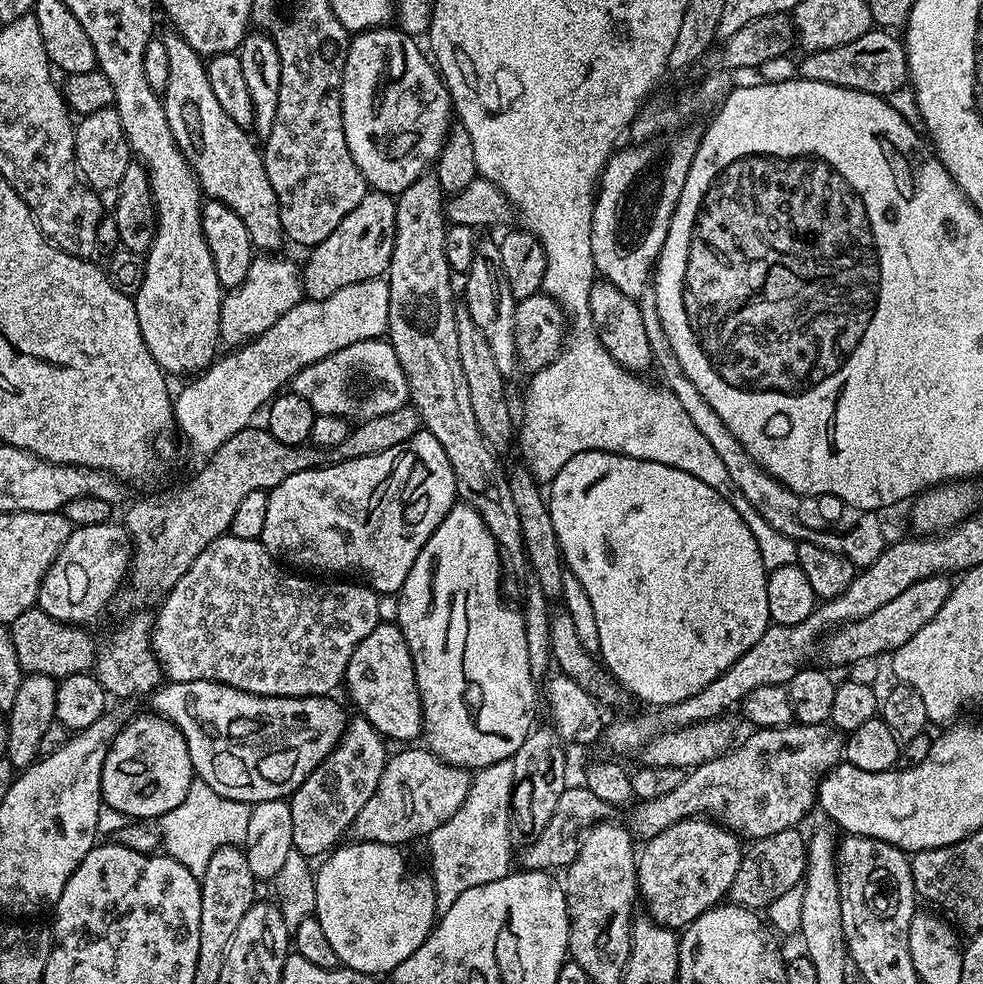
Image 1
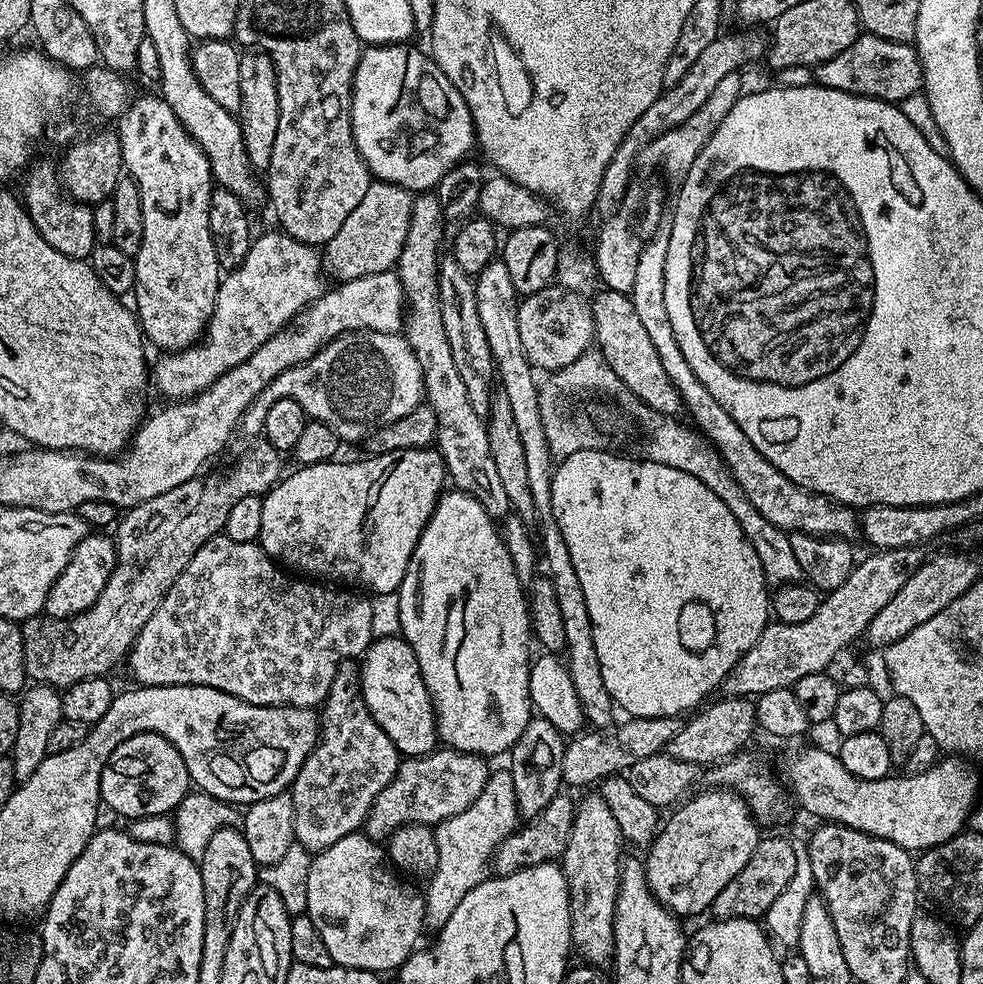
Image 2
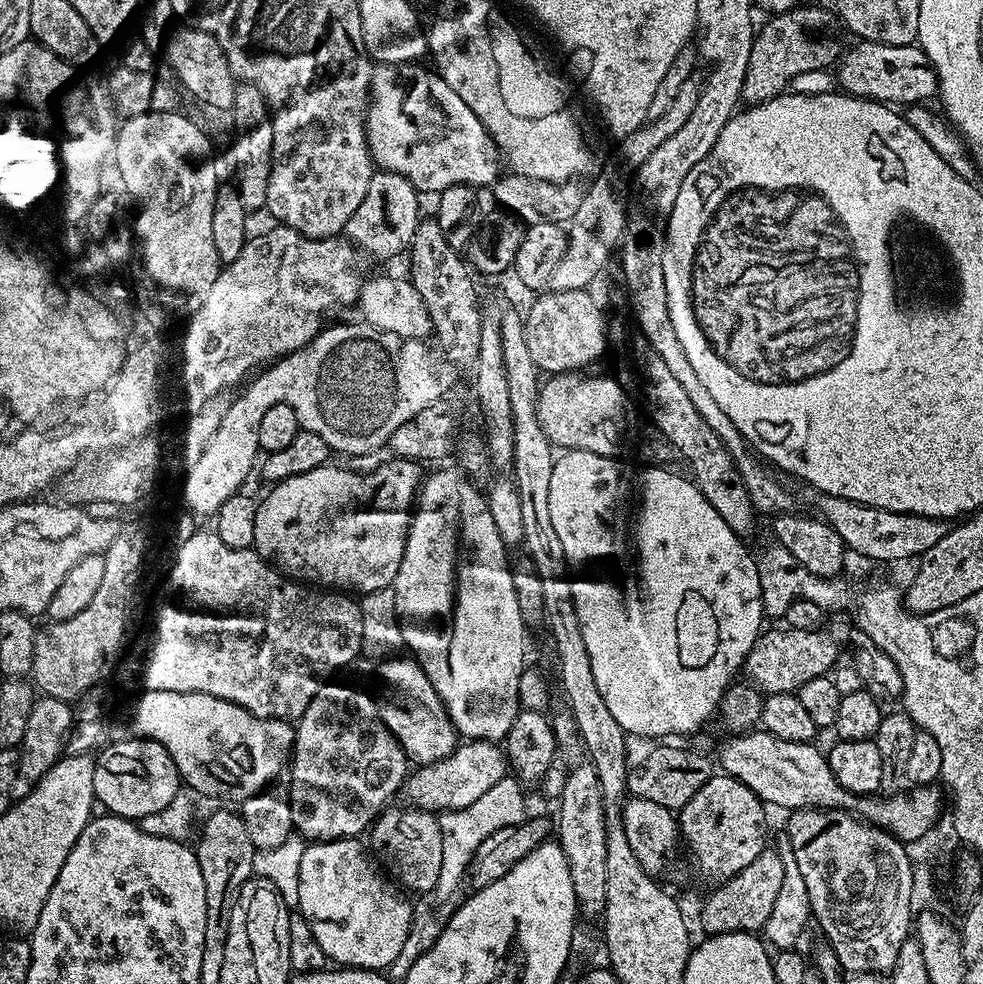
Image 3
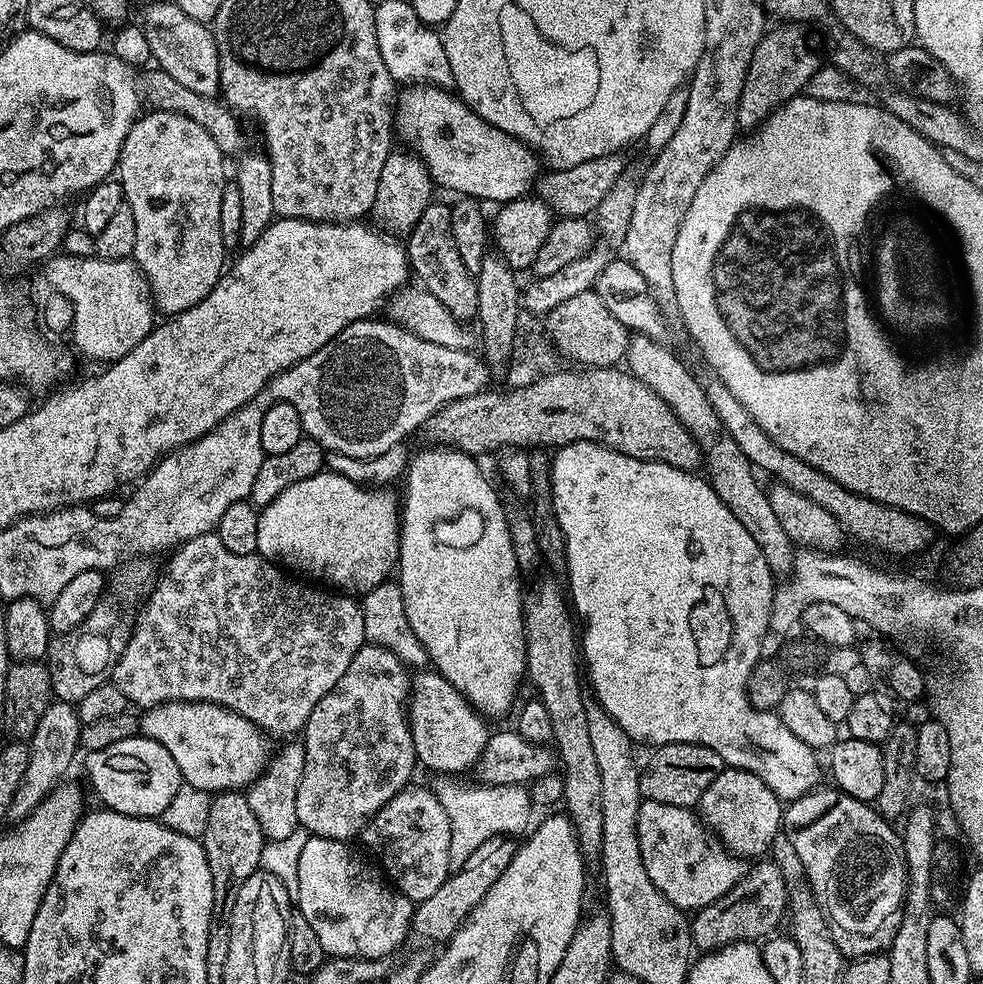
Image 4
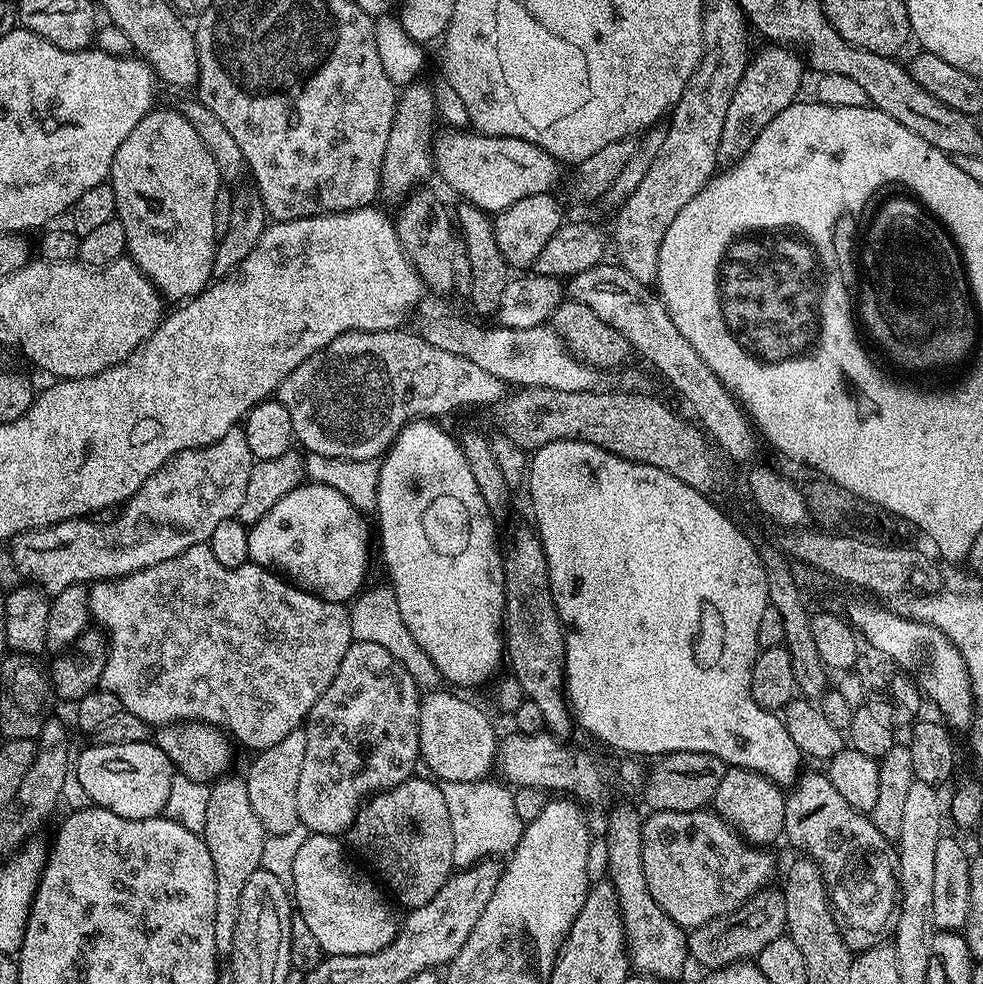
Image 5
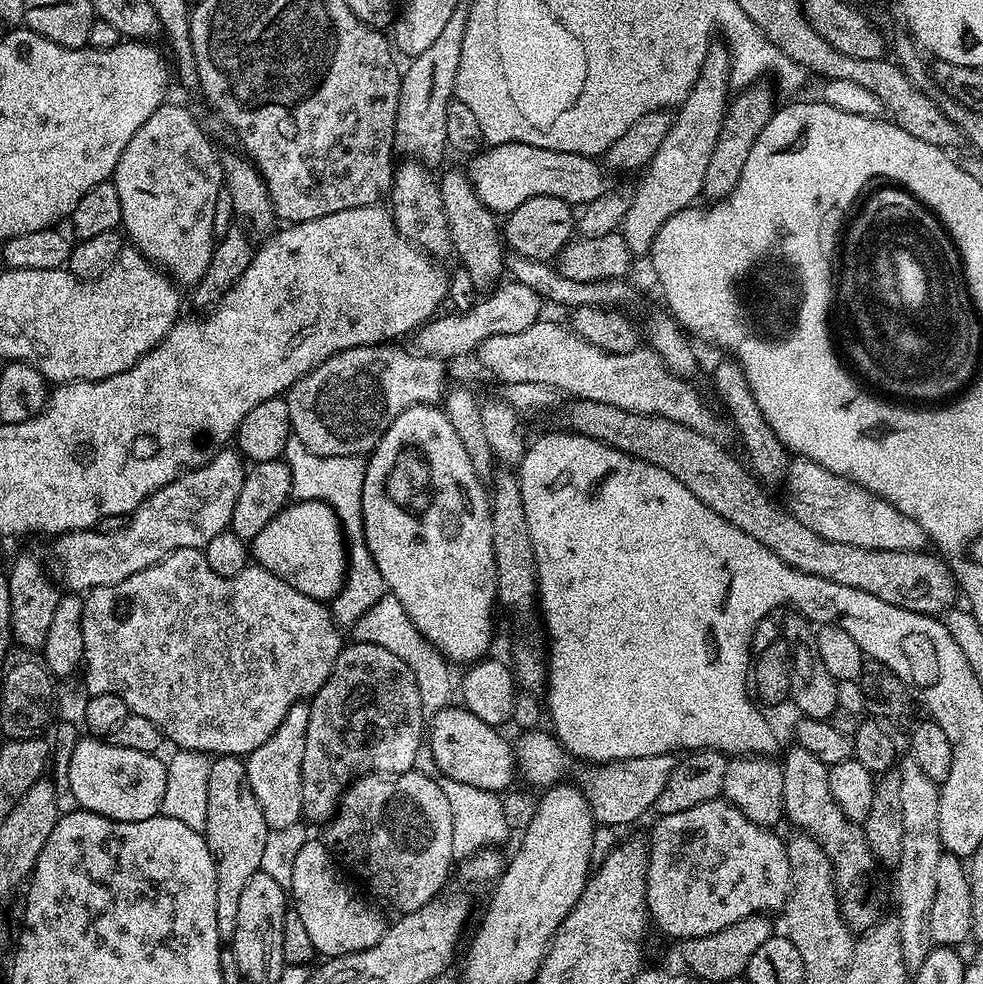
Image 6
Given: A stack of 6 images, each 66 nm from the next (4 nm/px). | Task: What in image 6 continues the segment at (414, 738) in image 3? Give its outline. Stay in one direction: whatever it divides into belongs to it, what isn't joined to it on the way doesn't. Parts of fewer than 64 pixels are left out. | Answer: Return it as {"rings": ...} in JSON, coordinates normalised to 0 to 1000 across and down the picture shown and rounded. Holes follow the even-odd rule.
{"rings":[[[457,717],[448,721],[437,732],[437,757],[444,775],[444,785],[454,791],[462,791],[463,795],[474,795],[476,799],[486,799],[486,803],[494,803],[512,807],[522,800],[521,792],[526,792],[525,766],[522,757],[511,746],[508,739],[501,739],[489,730],[484,729],[476,720]]]}

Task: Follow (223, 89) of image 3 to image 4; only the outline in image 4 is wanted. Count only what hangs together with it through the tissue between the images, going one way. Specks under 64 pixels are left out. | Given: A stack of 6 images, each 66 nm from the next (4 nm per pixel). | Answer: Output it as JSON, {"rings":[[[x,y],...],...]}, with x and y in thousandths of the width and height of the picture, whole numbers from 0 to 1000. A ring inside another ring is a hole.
{"rings":[[[177,2],[155,4],[146,12],[144,27],[149,43],[153,45],[158,68],[165,70],[173,79],[197,96],[219,99],[224,93],[224,66],[222,47],[216,38],[215,27],[209,21],[193,18]]]}

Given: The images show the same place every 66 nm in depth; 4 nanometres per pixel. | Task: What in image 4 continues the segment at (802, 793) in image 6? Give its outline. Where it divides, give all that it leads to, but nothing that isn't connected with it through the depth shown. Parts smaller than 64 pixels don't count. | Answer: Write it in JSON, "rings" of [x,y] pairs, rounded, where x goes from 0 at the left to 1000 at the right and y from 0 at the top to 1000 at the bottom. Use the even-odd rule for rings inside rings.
{"rings":[[[849,799],[831,800],[829,803],[821,805],[819,809],[814,809],[811,813],[805,814],[798,821],[798,832],[796,834],[796,845],[804,852],[804,860],[808,860],[808,865],[812,867],[812,873],[816,875],[818,894],[826,901],[825,914],[830,916],[831,921],[836,925],[836,929],[842,938],[844,949],[852,961],[856,972],[860,974],[880,974],[882,972],[894,972],[902,968],[909,957],[909,951],[914,941],[918,937],[920,928],[920,911],[924,908],[924,881],[920,878],[920,863],[917,851],[906,841],[904,834],[896,829],[894,824],[886,816],[865,811],[865,807],[855,804]]]}

